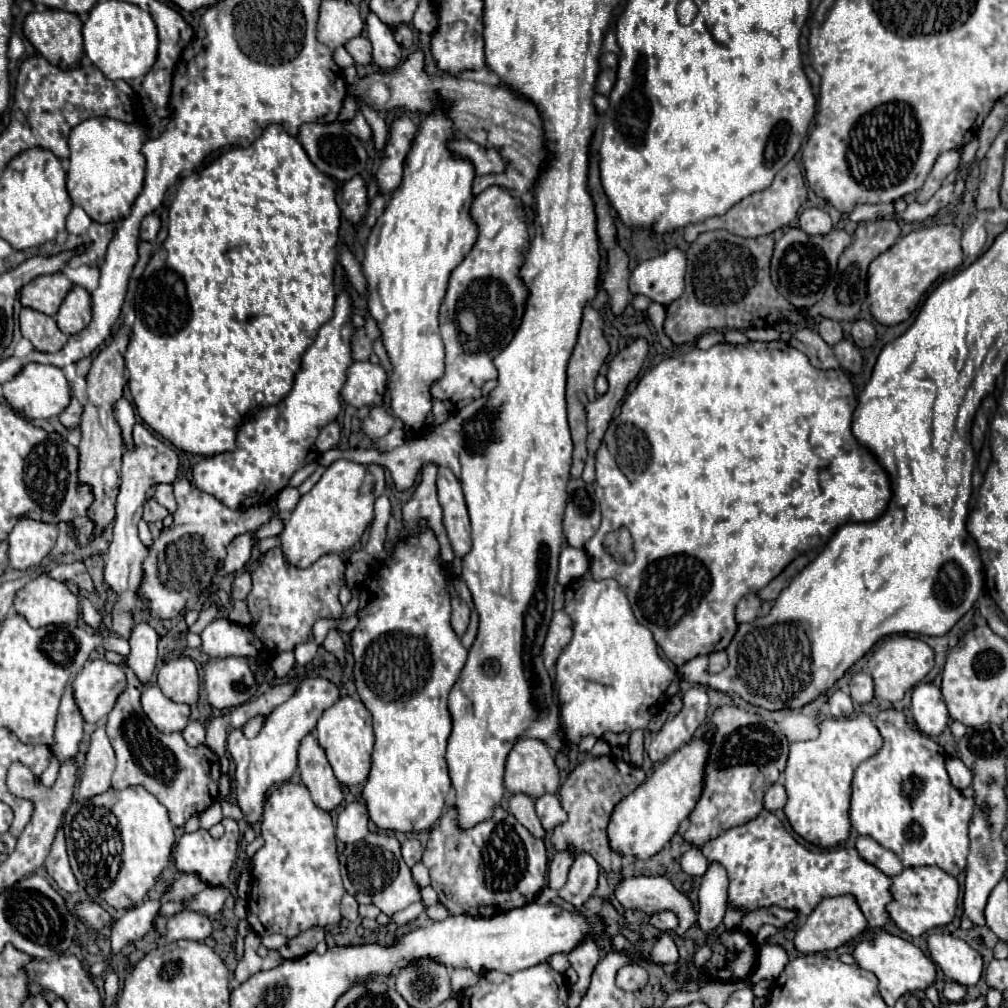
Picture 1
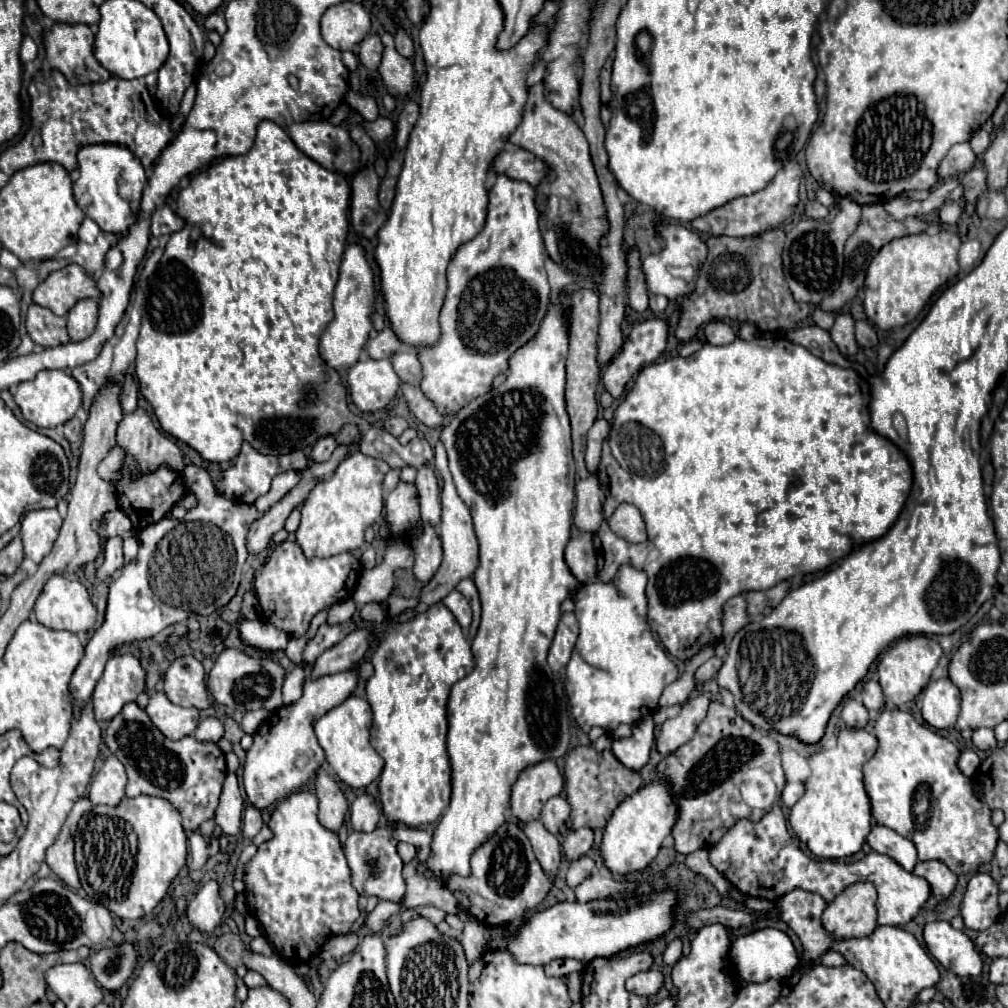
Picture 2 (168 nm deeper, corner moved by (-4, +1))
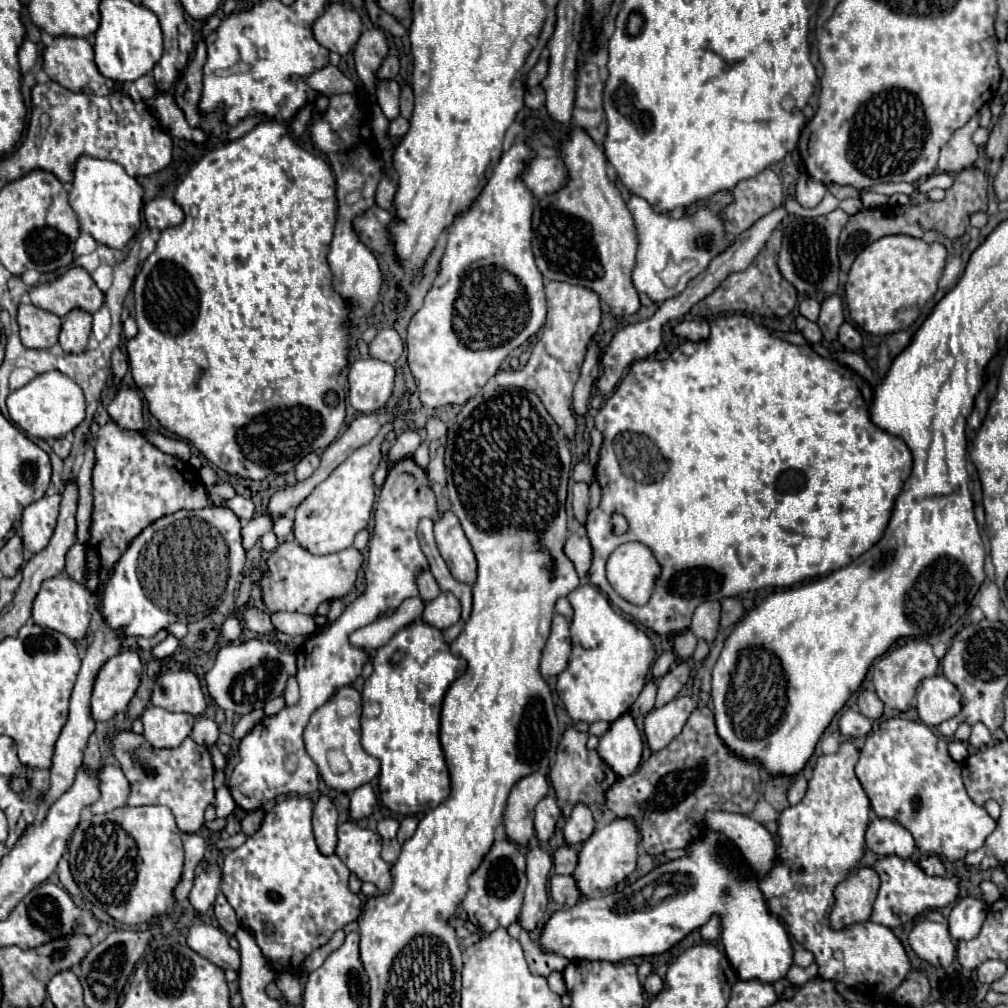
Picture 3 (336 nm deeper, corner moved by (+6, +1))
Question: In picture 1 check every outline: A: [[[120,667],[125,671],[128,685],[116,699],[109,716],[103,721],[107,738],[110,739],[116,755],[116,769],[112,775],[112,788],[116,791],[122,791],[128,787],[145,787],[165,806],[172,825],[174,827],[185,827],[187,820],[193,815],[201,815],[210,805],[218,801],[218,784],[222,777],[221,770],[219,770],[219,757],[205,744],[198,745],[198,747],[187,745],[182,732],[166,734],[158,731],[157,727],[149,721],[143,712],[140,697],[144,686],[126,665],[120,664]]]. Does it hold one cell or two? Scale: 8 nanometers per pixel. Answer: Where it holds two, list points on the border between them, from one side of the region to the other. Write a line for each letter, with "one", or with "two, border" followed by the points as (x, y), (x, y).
A: one

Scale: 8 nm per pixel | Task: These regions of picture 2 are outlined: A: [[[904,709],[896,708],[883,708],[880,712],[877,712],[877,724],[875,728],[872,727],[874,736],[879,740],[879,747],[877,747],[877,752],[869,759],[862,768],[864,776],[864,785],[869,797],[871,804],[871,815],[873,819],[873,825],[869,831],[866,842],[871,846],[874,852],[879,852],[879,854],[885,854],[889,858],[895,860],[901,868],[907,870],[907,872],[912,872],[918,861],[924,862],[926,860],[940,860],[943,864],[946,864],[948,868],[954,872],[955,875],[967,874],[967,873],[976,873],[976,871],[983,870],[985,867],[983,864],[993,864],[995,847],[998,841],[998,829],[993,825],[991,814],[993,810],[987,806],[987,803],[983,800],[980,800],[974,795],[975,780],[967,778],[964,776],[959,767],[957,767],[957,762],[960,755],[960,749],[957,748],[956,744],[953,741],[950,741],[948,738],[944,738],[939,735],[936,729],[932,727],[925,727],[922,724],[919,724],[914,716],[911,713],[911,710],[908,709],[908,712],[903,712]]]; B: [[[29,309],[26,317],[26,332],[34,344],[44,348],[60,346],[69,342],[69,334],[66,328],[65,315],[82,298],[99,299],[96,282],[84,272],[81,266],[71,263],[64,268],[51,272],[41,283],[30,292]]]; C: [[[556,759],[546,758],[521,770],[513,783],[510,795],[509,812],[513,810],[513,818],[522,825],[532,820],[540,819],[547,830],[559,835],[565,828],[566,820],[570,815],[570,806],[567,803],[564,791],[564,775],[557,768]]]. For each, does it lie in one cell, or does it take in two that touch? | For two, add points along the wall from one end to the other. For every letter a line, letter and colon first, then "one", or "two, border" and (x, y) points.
A: two, border (873, 822), (886, 825), (908, 838), (916, 849), (918, 860)
B: two, border (30, 302), (47, 307), (57, 315), (64, 317)
C: two, border (562, 794), (553, 795), (543, 804), (539, 814), (540, 818)

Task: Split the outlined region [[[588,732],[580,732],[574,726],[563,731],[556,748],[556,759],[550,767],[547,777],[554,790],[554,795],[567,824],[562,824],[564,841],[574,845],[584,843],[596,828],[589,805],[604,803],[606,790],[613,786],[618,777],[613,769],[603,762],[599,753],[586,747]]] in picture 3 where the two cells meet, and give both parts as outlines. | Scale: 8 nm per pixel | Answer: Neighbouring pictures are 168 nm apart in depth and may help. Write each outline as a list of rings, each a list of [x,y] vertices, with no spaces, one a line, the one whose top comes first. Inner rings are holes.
[[[574,726],[563,731],[556,748],[556,759],[550,767],[547,777],[562,812],[562,818],[568,818],[578,803],[587,805],[604,803],[606,790],[613,786],[618,777],[613,769],[603,762],[599,753],[586,747],[588,732],[580,732]]]
[[[585,803],[576,804],[564,822],[567,822],[561,826],[564,841],[569,845],[586,842],[596,828],[590,807]]]

